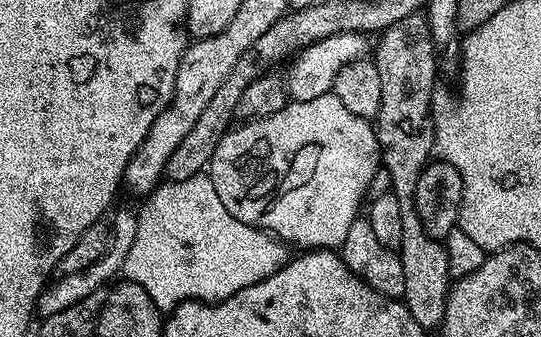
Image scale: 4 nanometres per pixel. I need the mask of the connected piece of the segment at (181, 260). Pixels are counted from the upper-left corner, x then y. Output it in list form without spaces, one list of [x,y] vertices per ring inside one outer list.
[[[210,174],[194,175],[187,181],[176,183],[160,182],[142,203],[143,208],[137,211],[137,237],[133,237],[133,246],[125,257],[122,274],[126,282],[141,285],[141,289],[149,293],[160,313],[170,313],[177,304],[186,303],[189,299],[197,299],[200,303],[219,303],[222,299],[233,297],[233,293],[277,273],[277,269],[287,264],[288,244],[274,238],[269,231],[237,221],[237,217],[221,205],[221,197],[217,197],[217,189],[213,189]]]

